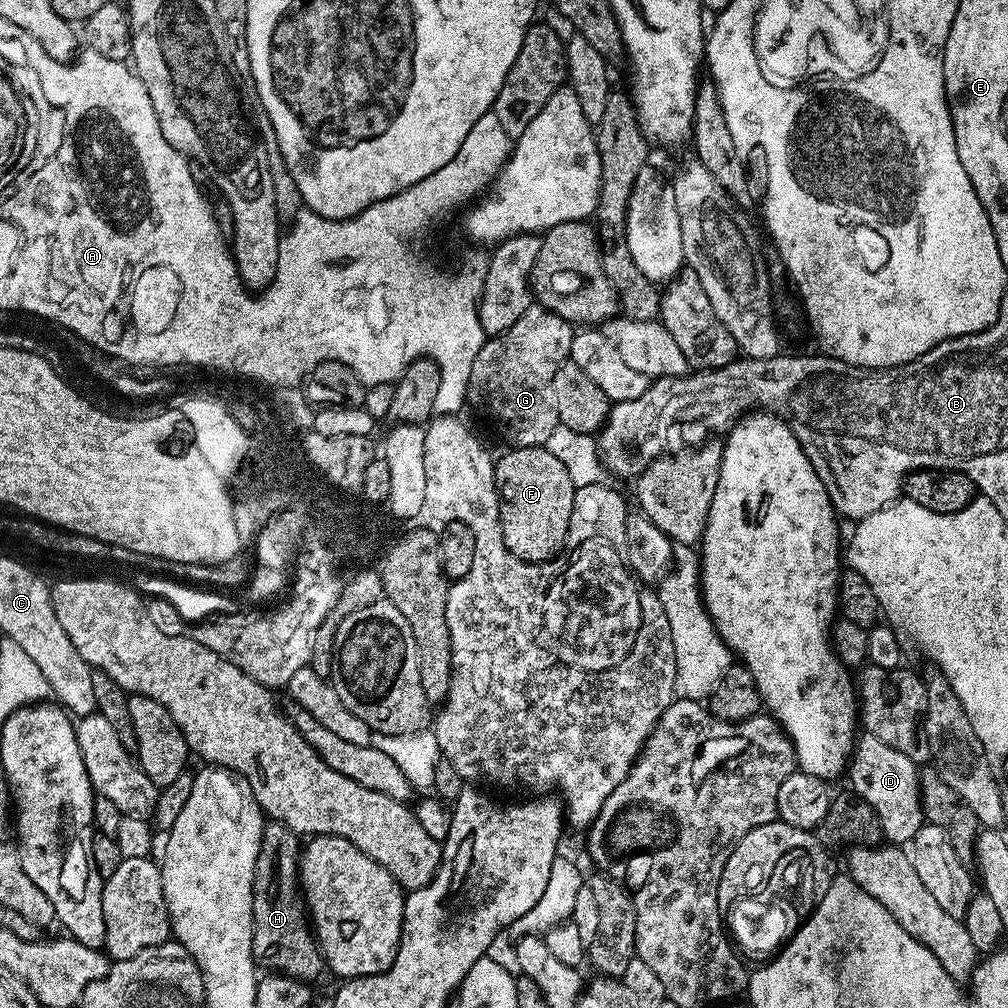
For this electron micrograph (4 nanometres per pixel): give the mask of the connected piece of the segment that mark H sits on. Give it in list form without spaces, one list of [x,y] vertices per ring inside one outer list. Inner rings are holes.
[[[265,823],[252,883],[252,960],[257,969],[313,982],[325,971],[300,890],[302,840],[284,824]]]

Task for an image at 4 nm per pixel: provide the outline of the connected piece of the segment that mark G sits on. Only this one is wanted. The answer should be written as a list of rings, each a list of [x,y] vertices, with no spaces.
[[[533,302],[526,314],[522,314],[522,318],[518,318],[518,322],[510,326],[510,330],[487,337],[482,350],[478,350],[478,358],[474,358],[474,366],[470,370],[467,403],[473,404],[486,419],[493,420],[497,430],[509,440],[509,445],[517,448],[544,446],[554,428],[560,425],[552,383],[558,368],[572,355],[573,335],[573,325],[558,314],[546,310],[541,304]]]

